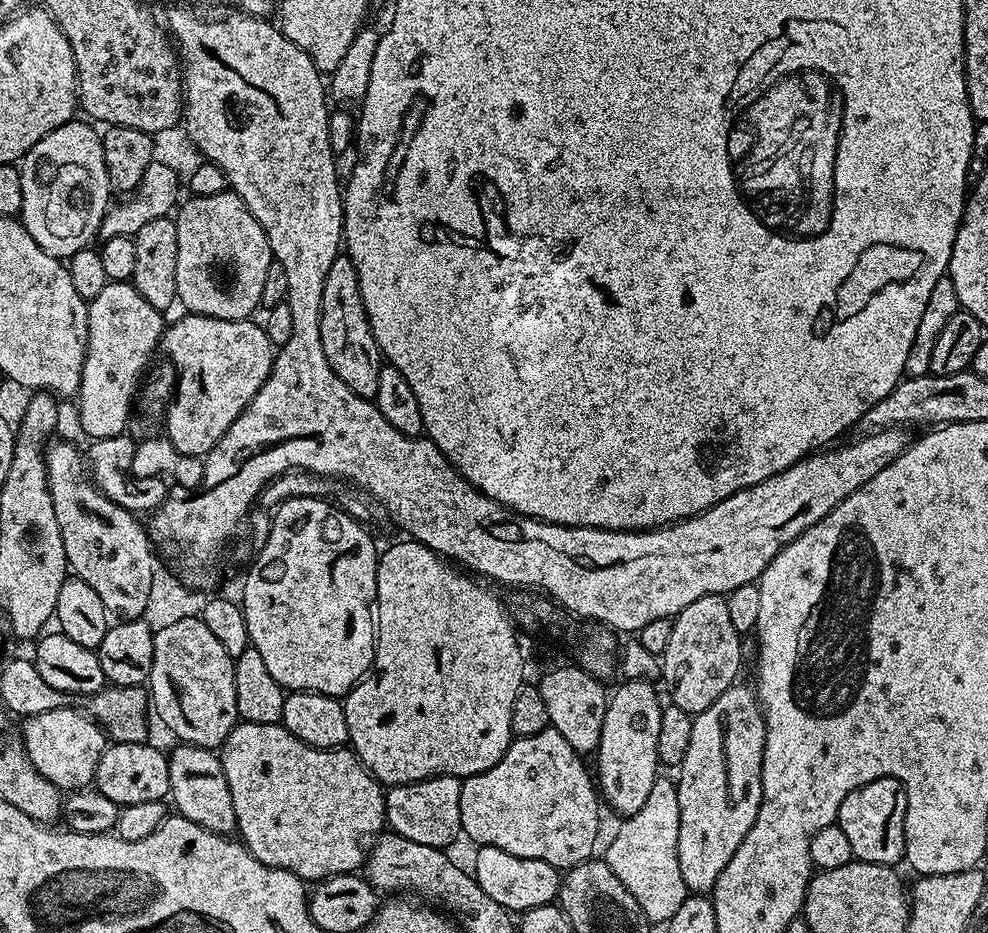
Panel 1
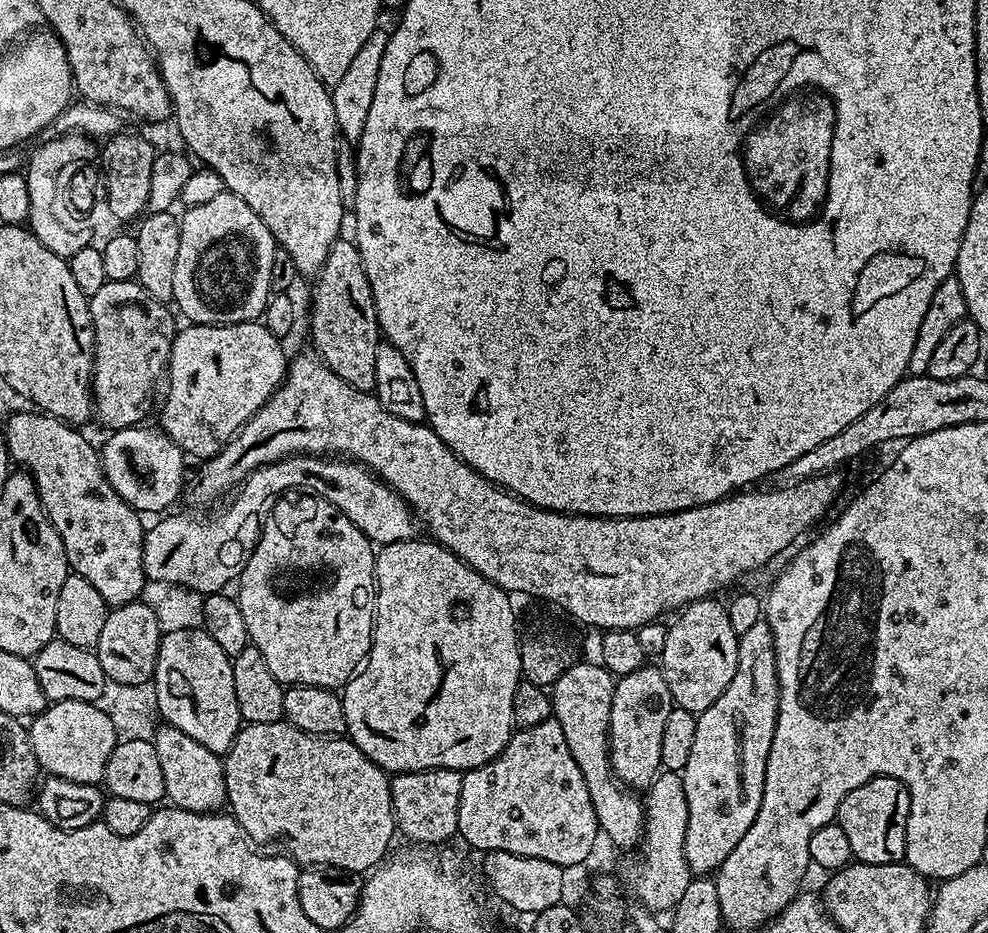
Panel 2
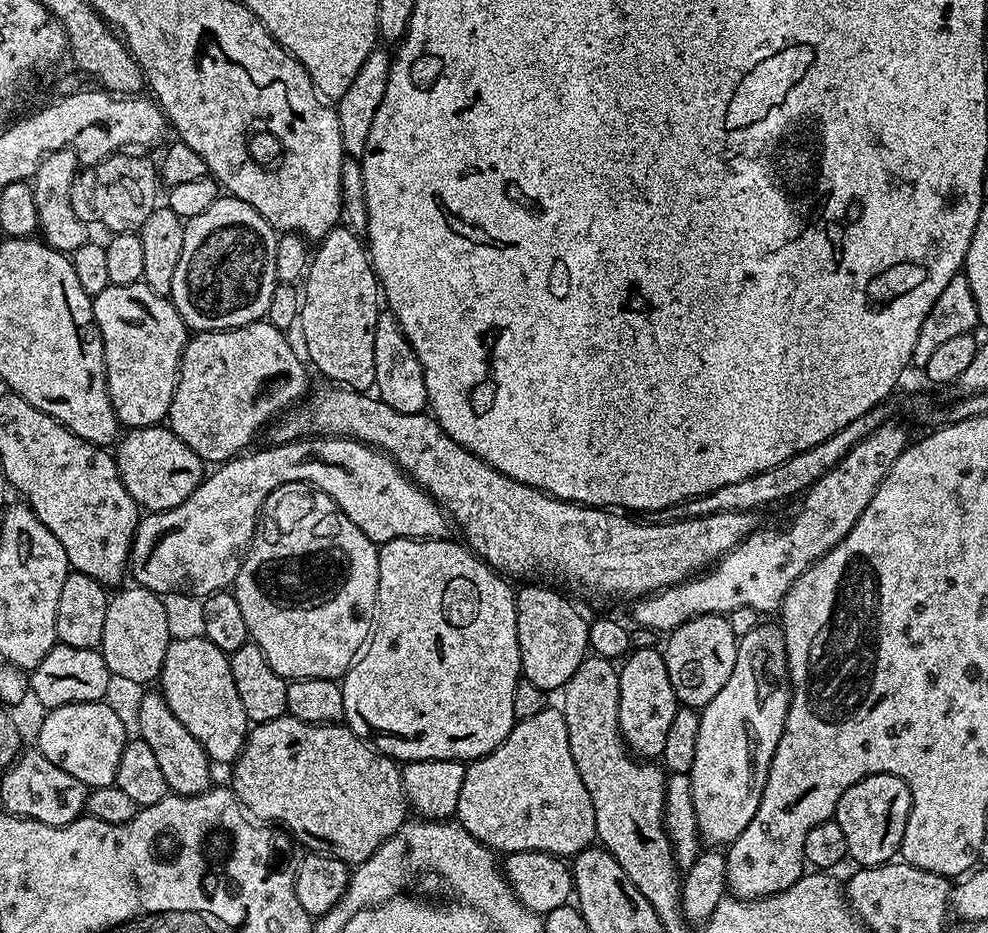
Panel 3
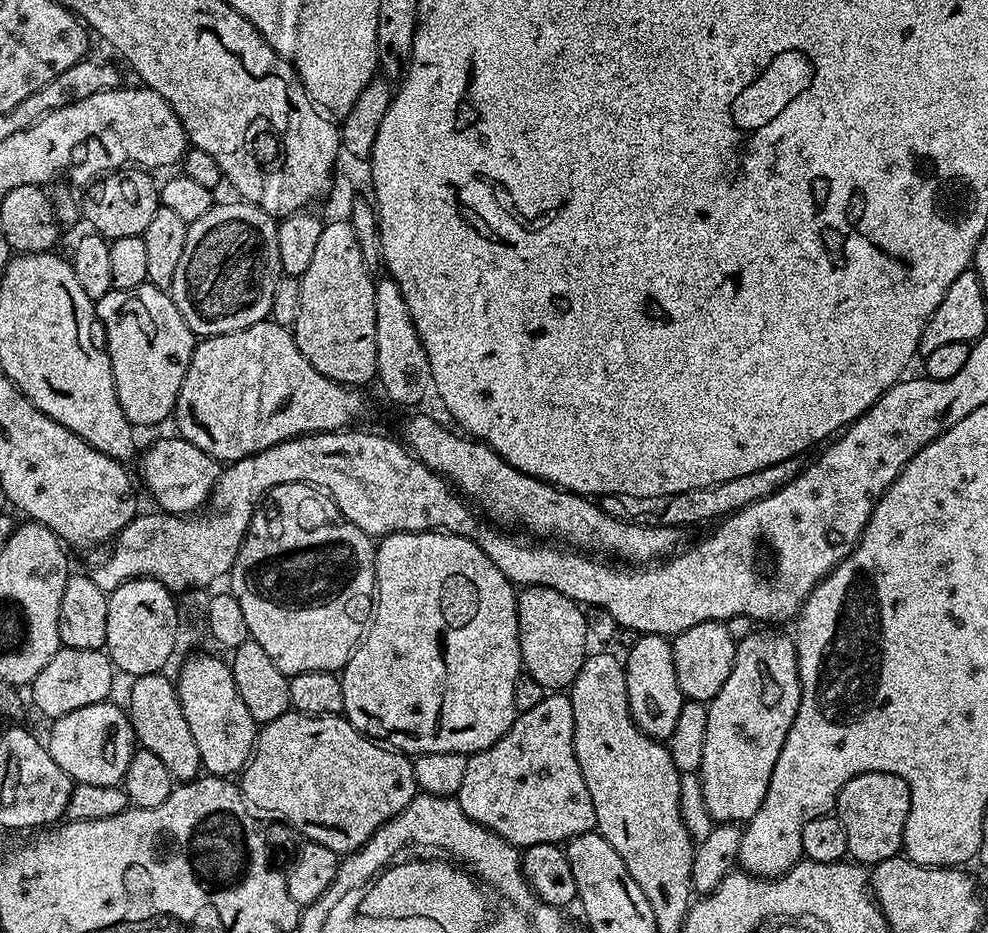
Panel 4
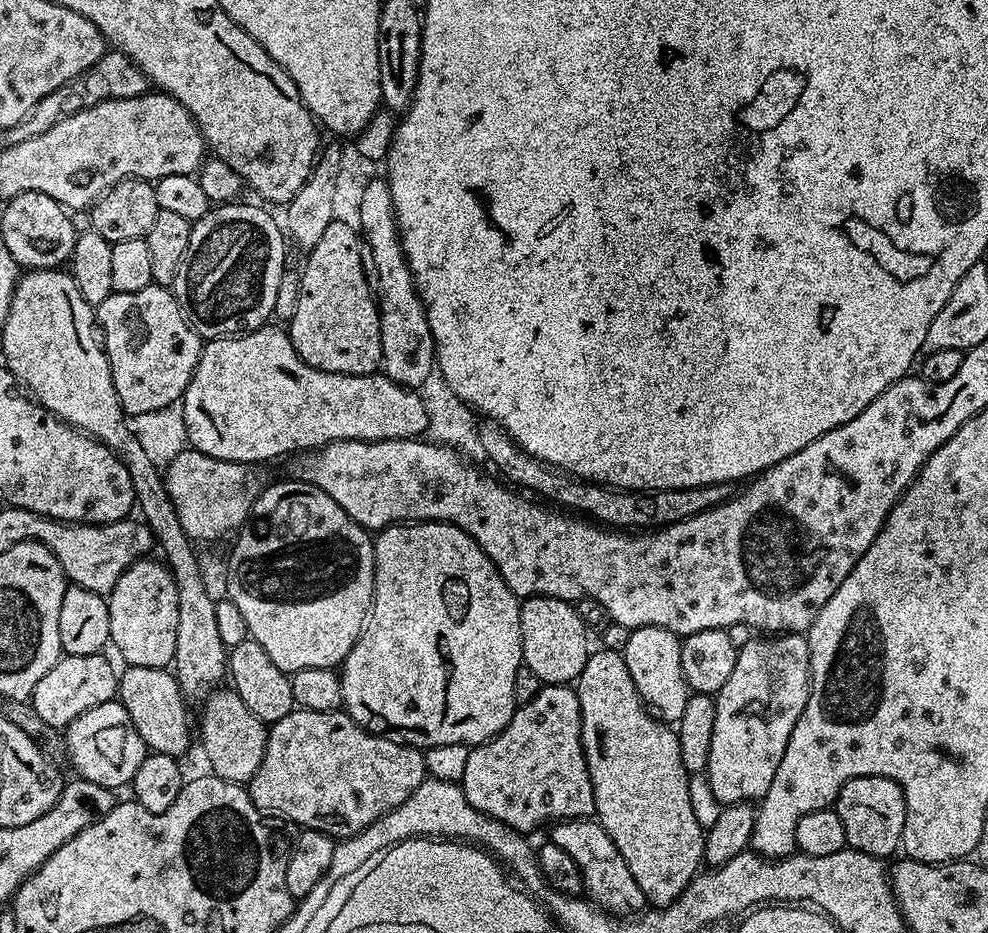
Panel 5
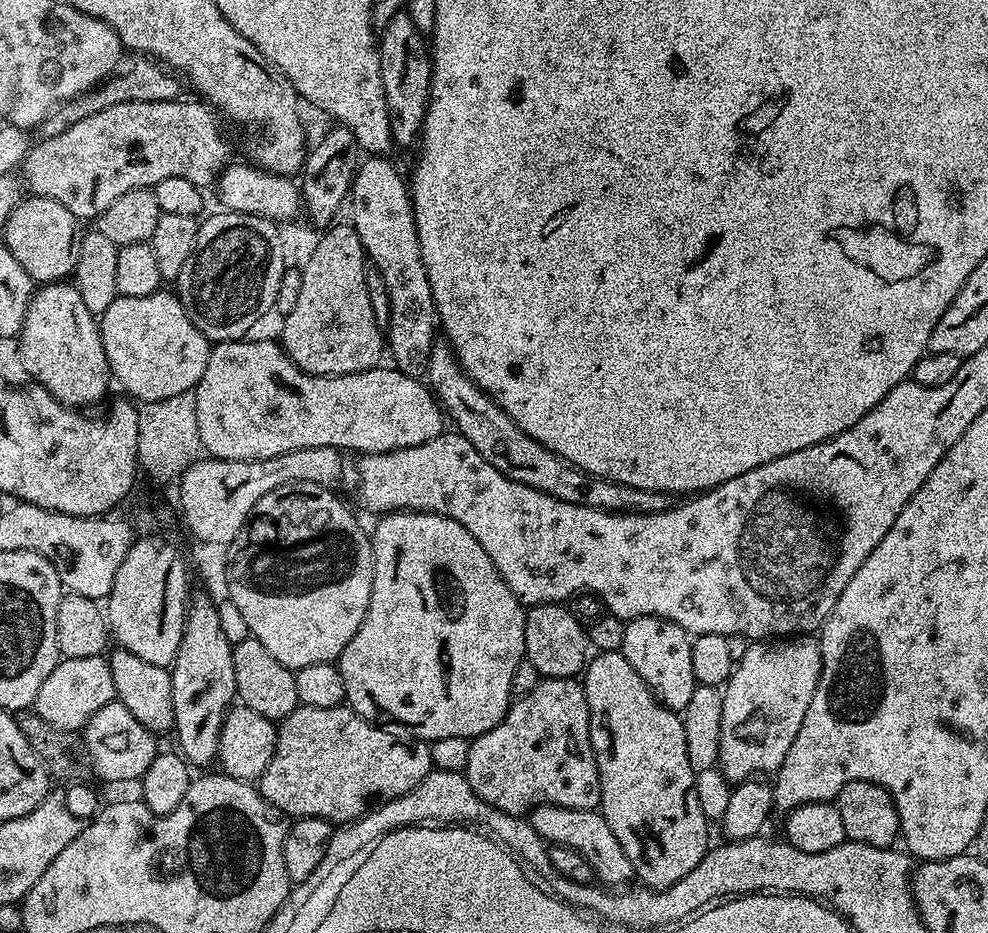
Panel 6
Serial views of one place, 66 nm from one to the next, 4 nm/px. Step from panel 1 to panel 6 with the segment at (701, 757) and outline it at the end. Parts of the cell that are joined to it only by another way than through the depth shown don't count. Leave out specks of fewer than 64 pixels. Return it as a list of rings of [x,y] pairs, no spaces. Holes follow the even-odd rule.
[[[811,635],[749,643],[746,655],[733,667],[732,675],[722,688],[722,742],[718,767],[729,782],[760,778],[780,769],[786,754],[790,754],[790,746],[794,746],[794,738],[798,738],[798,730],[802,730],[802,718],[806,718],[806,710],[810,710],[810,698],[816,693],[821,670],[820,642]]]

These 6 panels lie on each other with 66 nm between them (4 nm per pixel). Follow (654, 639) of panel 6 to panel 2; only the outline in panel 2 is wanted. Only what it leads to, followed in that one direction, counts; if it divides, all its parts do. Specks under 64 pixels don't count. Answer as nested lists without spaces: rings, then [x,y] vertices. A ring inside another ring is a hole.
[[[645,666],[616,680],[614,702],[610,702],[608,757],[612,773],[629,790],[647,790],[661,771],[662,730],[674,707],[670,686],[656,666]]]

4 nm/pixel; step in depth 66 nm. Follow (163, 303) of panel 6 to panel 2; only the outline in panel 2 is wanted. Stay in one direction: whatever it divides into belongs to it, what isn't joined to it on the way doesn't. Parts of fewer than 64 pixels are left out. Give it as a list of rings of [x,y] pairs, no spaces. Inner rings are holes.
[[[108,280],[88,301],[92,315],[92,329],[96,339],[96,357],[92,363],[92,399],[94,416],[108,427],[134,428],[148,412],[152,391],[156,383],[168,371],[168,360],[172,357],[172,343],[178,331],[178,324],[172,321],[173,309],[168,304],[158,302],[146,294],[146,290],[136,280]]]

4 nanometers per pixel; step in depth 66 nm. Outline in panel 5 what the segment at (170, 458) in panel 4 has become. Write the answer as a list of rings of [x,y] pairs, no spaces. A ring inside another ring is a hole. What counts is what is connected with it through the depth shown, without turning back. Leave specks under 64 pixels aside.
[[[195,450],[180,452],[167,464],[164,485],[176,507],[182,529],[193,542],[231,537],[248,519],[258,495],[256,476],[247,464],[210,458]]]

